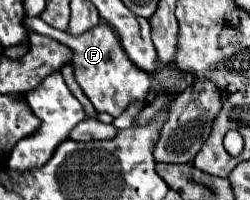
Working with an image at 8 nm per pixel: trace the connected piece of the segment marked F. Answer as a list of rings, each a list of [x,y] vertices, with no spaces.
[[[27,17],[25,19],[25,27],[29,31],[37,31],[43,35],[49,35],[53,39],[61,39],[67,47],[73,49],[73,71],[75,71],[75,79],[81,85],[83,93],[89,97],[89,101],[93,103],[93,107],[101,113],[109,113],[113,117],[119,117],[123,113],[123,109],[131,103],[131,101],[145,101],[151,81],[149,75],[145,71],[141,71],[125,53],[125,49],[121,47],[119,37],[115,35],[115,31],[107,25],[107,23],[99,23],[95,29],[79,35],[79,37],[71,37],[67,31],[59,31],[51,25],[47,25],[45,21],[41,21],[39,17]]]

